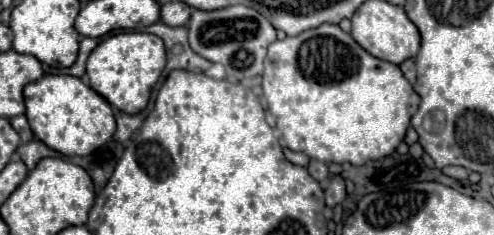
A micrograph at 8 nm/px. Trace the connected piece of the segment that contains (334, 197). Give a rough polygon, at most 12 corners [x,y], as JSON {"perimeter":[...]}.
{"perimeter":[[341,175],[331,177],[325,203],[339,205],[345,199],[345,181]]}

